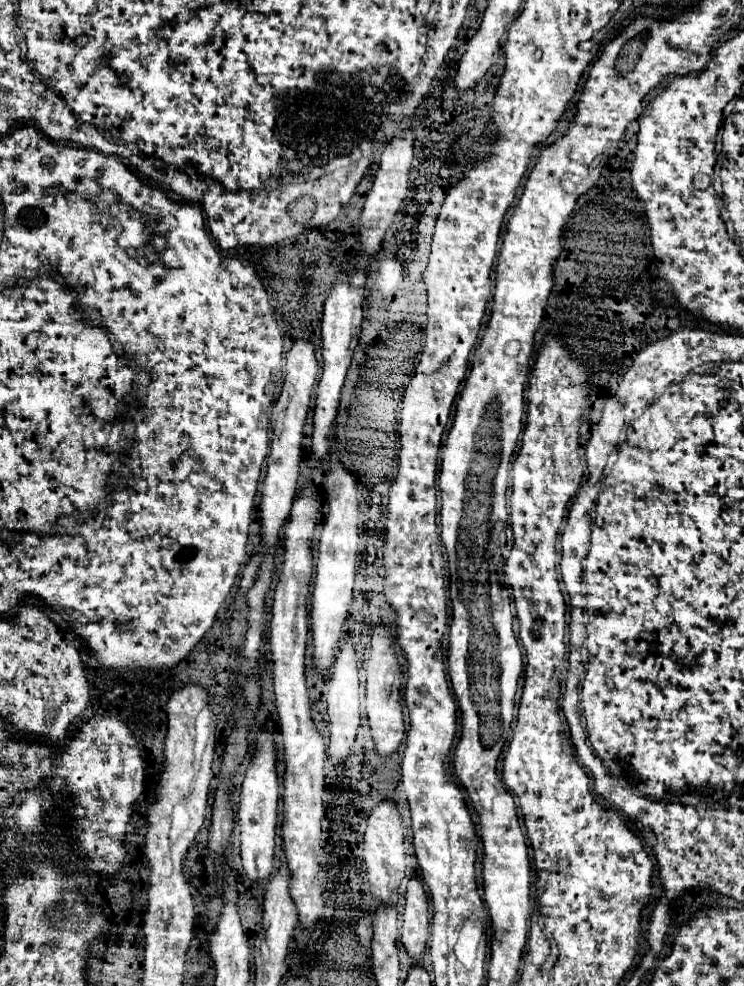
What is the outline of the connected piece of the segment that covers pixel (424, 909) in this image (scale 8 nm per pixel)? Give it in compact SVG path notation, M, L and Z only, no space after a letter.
M419 880L407 884L405 908L403 908L403 926L401 926L401 944L413 960L419 960L425 954L429 938L429 904L427 894Z

